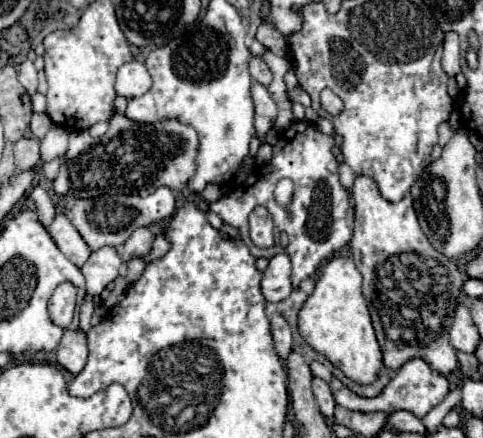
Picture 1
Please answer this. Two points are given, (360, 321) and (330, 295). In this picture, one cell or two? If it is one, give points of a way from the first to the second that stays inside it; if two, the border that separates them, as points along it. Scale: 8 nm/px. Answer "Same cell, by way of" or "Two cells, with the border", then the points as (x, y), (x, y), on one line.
Same cell, by way of (347, 306)

